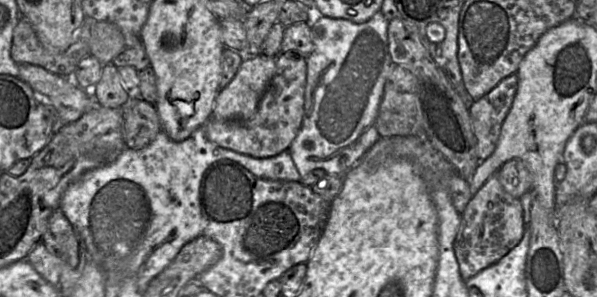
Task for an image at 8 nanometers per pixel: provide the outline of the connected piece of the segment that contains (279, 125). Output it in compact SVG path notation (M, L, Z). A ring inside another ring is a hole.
M288 51L280 53L276 57L276 72L268 88L263 94L255 115L248 120L217 120L210 118L205 124L207 138L220 147L232 150L234 152L251 156L254 158L269 158L289 150L289 147L297 136L303 120L304 114L304 94L307 77L307 58L293 58L293 53L297 51Z

